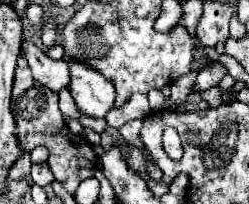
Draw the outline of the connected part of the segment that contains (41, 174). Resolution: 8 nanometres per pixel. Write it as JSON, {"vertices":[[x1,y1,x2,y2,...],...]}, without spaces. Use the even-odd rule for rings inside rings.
{"vertices":[[40,162,40,164,32,166,32,182,42,186,42,188,46,188,54,182,54,174,52,174,52,170,46,162]]}

